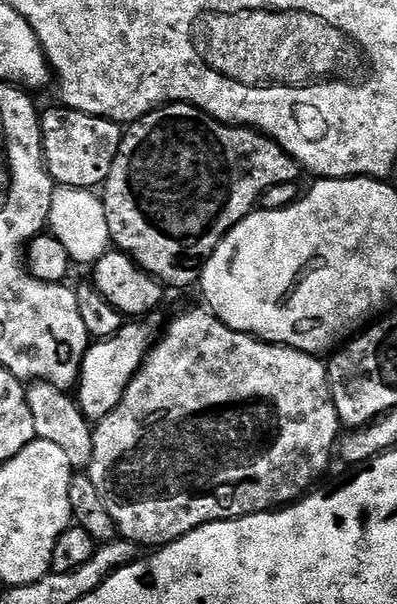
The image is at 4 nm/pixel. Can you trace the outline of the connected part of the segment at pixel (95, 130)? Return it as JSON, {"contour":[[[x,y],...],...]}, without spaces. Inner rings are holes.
{"contour":[[[60,105],[49,107],[46,111],[44,108],[40,117],[45,167],[54,184],[82,189],[97,189],[104,185],[119,153],[122,124]]]}

